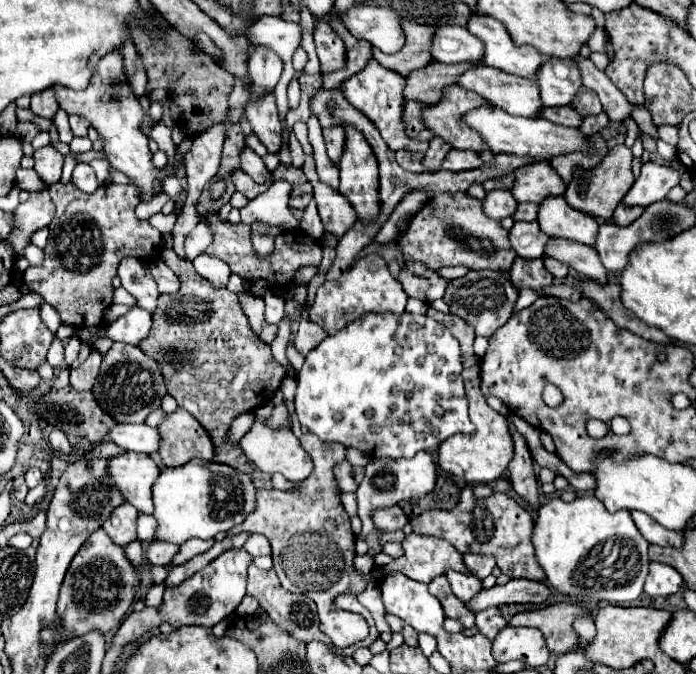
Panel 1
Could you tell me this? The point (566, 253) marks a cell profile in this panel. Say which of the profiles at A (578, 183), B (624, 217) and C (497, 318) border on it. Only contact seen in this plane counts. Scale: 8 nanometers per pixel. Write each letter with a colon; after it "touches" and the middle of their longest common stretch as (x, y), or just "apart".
A: apart
B: apart
C: apart

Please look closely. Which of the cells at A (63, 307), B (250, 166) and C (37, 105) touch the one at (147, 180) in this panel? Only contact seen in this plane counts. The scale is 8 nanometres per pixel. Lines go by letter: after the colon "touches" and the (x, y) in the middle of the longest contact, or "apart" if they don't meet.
A: touches (138, 190)
B: apart
C: touches (55, 98)

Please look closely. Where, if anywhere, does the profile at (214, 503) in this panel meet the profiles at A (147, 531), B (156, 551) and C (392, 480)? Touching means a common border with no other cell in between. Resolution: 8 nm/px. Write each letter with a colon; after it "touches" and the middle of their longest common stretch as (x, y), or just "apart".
A: touches (156, 527)
B: touches (168, 542)
C: apart

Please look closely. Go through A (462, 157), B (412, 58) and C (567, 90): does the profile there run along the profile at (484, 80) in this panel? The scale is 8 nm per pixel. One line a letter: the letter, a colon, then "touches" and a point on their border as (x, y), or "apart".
A: apart
B: apart
C: touches (539, 93)

